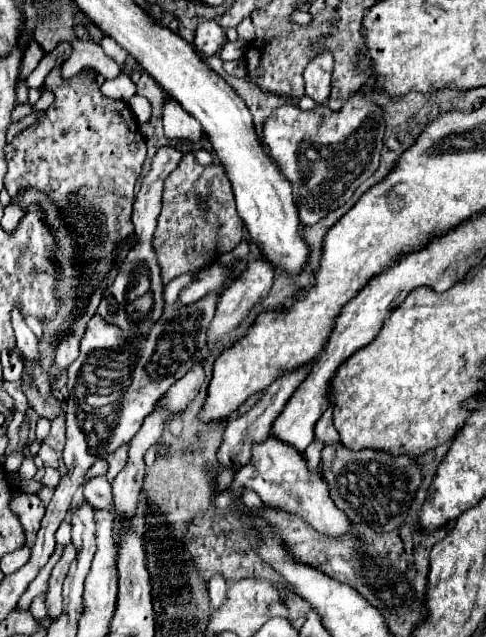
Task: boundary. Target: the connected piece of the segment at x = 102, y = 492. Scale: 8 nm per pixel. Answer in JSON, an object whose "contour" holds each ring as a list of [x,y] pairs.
{"contour":[[[104,477],[90,479],[84,485],[84,497],[94,509],[108,509],[114,511],[114,501],[112,501],[112,487]]]}

